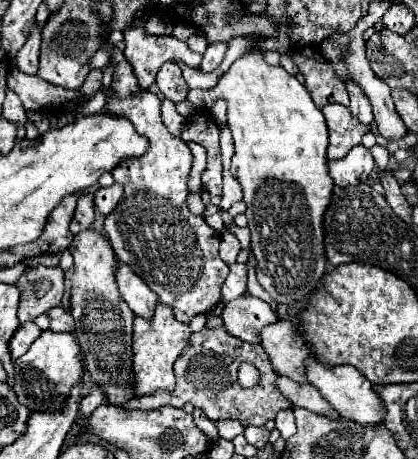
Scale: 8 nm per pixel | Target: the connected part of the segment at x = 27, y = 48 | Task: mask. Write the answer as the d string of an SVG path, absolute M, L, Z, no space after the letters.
M39 26L33 28L29 40L25 42L25 46L19 50L17 54L17 70L23 74L33 76L37 72L37 64L39 64L39 42L41 42L41 30Z

